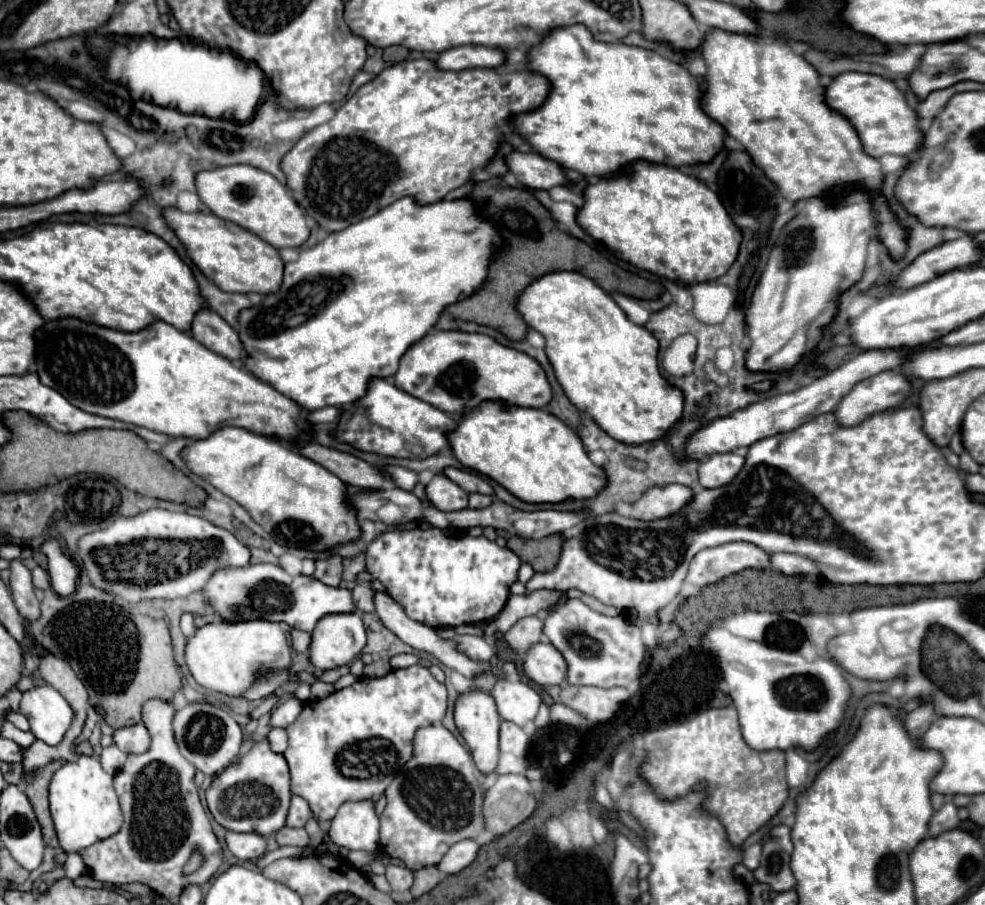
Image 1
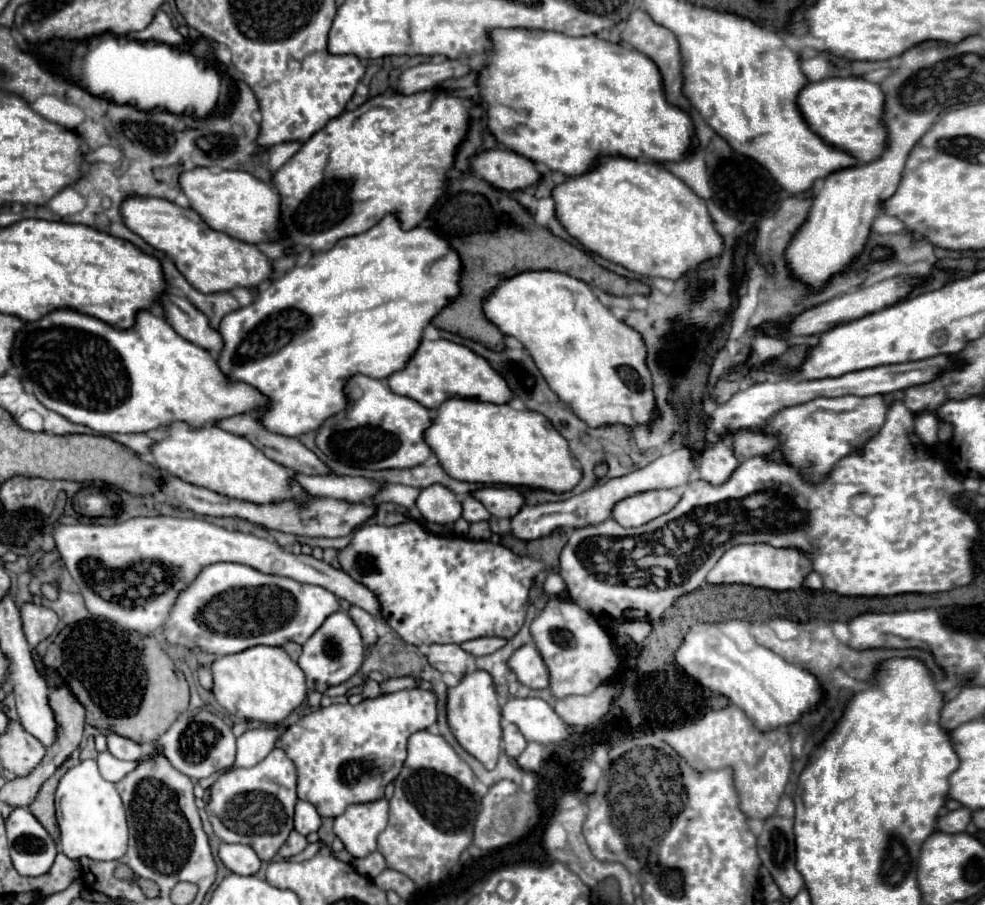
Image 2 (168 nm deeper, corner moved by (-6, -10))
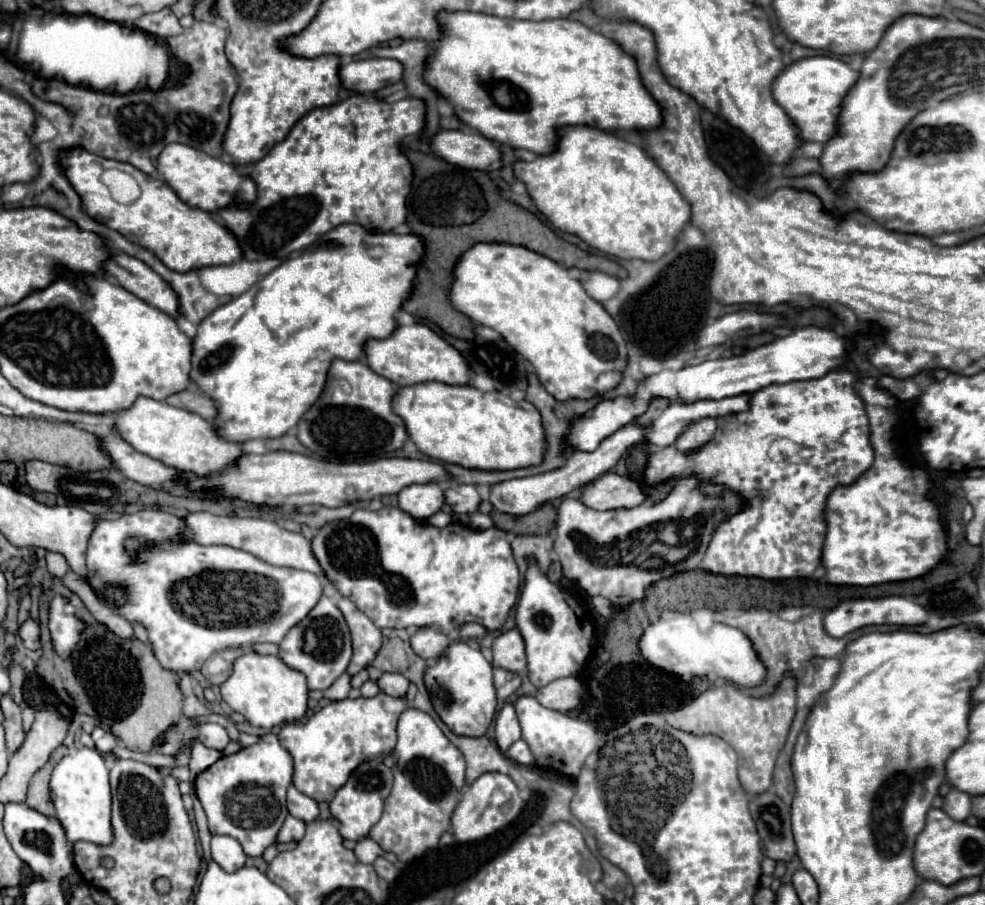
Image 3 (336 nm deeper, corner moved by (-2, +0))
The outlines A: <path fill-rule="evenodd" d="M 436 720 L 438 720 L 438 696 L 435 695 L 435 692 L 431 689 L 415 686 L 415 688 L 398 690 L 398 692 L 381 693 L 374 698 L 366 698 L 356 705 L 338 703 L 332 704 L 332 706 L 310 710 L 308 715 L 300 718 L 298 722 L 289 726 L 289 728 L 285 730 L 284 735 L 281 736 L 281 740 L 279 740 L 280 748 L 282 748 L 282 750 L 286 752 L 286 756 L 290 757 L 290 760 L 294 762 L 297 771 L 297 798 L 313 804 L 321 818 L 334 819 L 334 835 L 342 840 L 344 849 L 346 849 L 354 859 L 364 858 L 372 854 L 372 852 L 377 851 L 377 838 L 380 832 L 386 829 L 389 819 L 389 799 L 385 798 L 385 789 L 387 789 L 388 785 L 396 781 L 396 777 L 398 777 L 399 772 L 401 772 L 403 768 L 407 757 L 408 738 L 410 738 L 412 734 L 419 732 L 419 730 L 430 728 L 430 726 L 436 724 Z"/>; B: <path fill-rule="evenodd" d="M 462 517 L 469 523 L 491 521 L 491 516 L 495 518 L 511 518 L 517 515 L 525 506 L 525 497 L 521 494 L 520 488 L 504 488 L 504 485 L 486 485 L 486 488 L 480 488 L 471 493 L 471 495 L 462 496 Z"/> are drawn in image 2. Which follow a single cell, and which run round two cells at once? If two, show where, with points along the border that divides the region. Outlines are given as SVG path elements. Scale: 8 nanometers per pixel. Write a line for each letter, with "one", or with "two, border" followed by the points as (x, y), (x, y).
A: two, border (384, 798), (381, 797), (365, 803), (351, 804), (334, 819)
B: two, border (470, 495), (473, 495), (491, 515)

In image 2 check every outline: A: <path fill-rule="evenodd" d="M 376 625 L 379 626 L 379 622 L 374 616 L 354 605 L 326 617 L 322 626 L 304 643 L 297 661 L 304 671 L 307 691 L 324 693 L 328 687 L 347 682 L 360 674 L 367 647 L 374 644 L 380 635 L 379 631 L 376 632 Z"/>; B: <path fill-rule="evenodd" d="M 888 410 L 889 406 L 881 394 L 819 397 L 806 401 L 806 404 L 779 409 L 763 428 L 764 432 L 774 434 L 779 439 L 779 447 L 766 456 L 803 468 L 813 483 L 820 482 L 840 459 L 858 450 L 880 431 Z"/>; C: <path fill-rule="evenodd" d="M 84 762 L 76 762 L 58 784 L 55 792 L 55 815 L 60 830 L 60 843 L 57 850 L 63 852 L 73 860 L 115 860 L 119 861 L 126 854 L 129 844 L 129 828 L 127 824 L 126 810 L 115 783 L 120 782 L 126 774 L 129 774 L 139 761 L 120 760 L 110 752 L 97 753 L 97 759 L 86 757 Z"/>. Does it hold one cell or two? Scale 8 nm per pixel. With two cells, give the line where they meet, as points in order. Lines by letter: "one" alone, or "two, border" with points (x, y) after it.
A: two, border (347, 609), (349, 617), (357, 627), (366, 647)
B: one
C: two, border (96, 759), (95, 762), (99, 773), (105, 779), (114, 783)

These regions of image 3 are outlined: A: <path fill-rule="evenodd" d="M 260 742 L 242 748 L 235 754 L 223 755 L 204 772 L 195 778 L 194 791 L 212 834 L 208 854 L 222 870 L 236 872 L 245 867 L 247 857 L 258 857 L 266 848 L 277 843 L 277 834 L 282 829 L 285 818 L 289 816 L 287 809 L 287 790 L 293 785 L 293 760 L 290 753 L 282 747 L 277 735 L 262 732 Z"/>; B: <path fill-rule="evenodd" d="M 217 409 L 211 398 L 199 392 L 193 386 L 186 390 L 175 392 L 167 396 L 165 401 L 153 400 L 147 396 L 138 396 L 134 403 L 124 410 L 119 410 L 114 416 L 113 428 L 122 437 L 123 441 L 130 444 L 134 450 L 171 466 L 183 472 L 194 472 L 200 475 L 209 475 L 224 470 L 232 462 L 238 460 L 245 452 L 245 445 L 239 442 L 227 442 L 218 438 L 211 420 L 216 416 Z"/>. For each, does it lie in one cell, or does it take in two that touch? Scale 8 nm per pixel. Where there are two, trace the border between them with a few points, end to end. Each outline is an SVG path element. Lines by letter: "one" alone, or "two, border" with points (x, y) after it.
A: two, border (212, 835), (224, 834), (233, 837), (247, 856)
B: two, border (165, 401), (197, 413), (210, 421)

